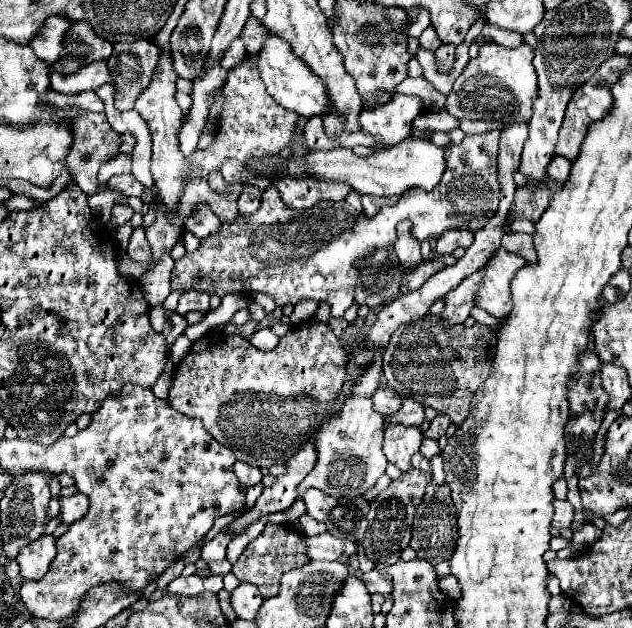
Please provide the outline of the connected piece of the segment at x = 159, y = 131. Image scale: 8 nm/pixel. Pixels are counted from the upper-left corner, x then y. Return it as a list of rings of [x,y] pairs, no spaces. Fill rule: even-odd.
[[[159,49],[161,57],[159,57],[159,67],[155,69],[155,75],[149,83],[149,87],[139,95],[137,103],[135,103],[135,111],[139,111],[139,115],[147,121],[149,131],[151,131],[151,139],[153,139],[153,157],[151,157],[151,173],[155,179],[155,185],[159,189],[159,199],[165,203],[167,209],[171,209],[171,215],[175,215],[177,211],[177,203],[181,197],[181,191],[185,187],[185,155],[179,149],[179,129],[181,129],[181,117],[183,111],[175,101],[175,81],[177,81],[177,71],[173,69],[171,63],[171,49]]]

